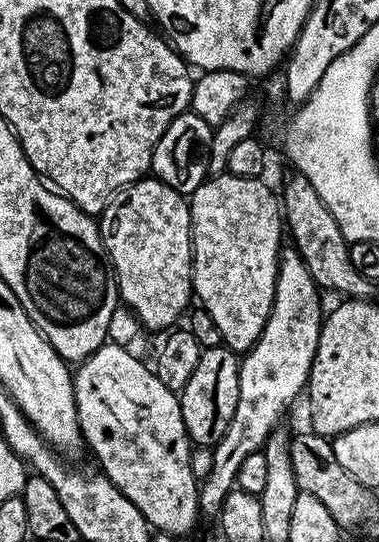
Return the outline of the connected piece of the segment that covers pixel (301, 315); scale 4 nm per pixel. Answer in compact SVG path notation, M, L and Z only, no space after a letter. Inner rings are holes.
M287 245L279 253L279 272L275 296L265 329L239 364L239 393L236 412L225 437L212 448L213 464L199 490L199 509L202 516L216 518L223 508L224 498L236 484L236 473L249 454L260 450L276 428L282 413L299 395L304 394L307 378L317 353L319 331L325 318L319 308L321 289L313 281L305 261L301 261L294 246Z

